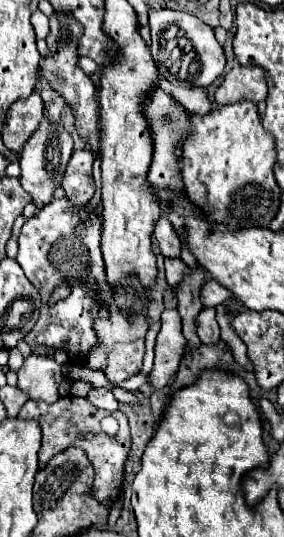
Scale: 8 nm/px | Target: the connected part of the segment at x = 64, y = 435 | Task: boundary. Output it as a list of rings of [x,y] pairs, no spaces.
[[[71,395],[71,415],[65,415],[65,417],[57,417],[55,413],[55,421],[53,425],[51,423],[45,423],[45,417],[23,417],[25,409],[21,407],[19,411],[19,419],[39,419],[39,427],[41,427],[41,433],[43,433],[43,445],[41,445],[41,451],[39,451],[39,469],[43,469],[47,465],[47,461],[51,457],[55,457],[59,451],[65,451],[67,447],[71,445],[79,445],[93,469],[95,469],[95,481],[93,481],[93,487],[91,487],[91,495],[97,497],[99,503],[107,503],[109,507],[119,501],[121,497],[121,485],[123,485],[123,477],[125,477],[125,461],[131,453],[131,435],[129,435],[129,425],[127,425],[127,417],[121,413],[121,411],[115,411],[113,417],[119,421],[119,431],[115,435],[107,435],[103,433],[101,429],[101,419],[105,415],[109,415],[107,411],[101,411],[97,407],[93,407],[87,399],[81,399],[81,397],[73,397]]]

